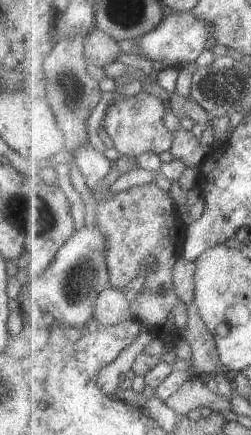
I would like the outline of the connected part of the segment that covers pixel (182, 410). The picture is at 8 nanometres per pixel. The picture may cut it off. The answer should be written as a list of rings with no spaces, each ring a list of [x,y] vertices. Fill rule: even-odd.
[[[197,374],[186,386],[182,386],[182,390],[178,390],[166,404],[179,414],[187,415],[195,408],[205,408],[207,411],[214,409],[217,413],[233,410],[231,401],[228,396],[212,392],[208,388],[207,379]]]

